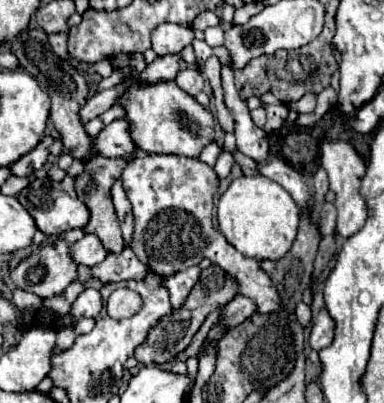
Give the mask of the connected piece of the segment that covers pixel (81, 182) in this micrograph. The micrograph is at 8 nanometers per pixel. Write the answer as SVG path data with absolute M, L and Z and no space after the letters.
M91 158L85 162L83 174L75 178L75 188L79 198L91 210L91 220L85 232L99 236L99 240L109 252L119 254L125 248L125 242L121 236L119 218L115 218L115 208L111 202L111 182L113 178L109 174L93 174Z

